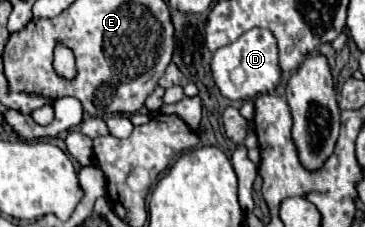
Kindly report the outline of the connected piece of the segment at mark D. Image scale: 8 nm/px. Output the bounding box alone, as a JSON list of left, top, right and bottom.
[212,28,282,100]

